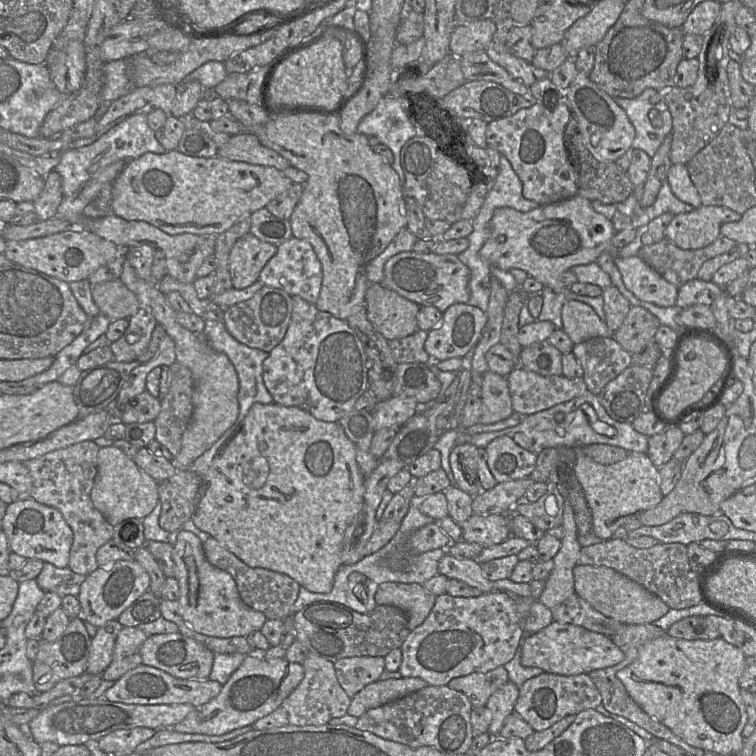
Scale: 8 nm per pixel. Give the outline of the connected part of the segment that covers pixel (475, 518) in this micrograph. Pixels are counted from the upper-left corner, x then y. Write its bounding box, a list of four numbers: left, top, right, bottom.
[460,513,511,547]

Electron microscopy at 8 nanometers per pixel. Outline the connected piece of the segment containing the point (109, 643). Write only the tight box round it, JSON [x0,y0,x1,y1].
[86,620,122,675]

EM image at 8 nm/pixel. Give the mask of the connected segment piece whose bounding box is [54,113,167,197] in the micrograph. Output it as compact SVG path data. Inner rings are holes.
M137 113L124 118L92 144L71 150L65 149L61 153L59 163L54 170L62 178L62 191L64 197L67 197L111 163L119 160L130 161L147 152L163 154L166 151L157 140L155 131L148 125L147 114Z

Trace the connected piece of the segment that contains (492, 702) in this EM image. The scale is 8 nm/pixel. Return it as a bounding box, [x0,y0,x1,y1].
[486,681,519,737]

